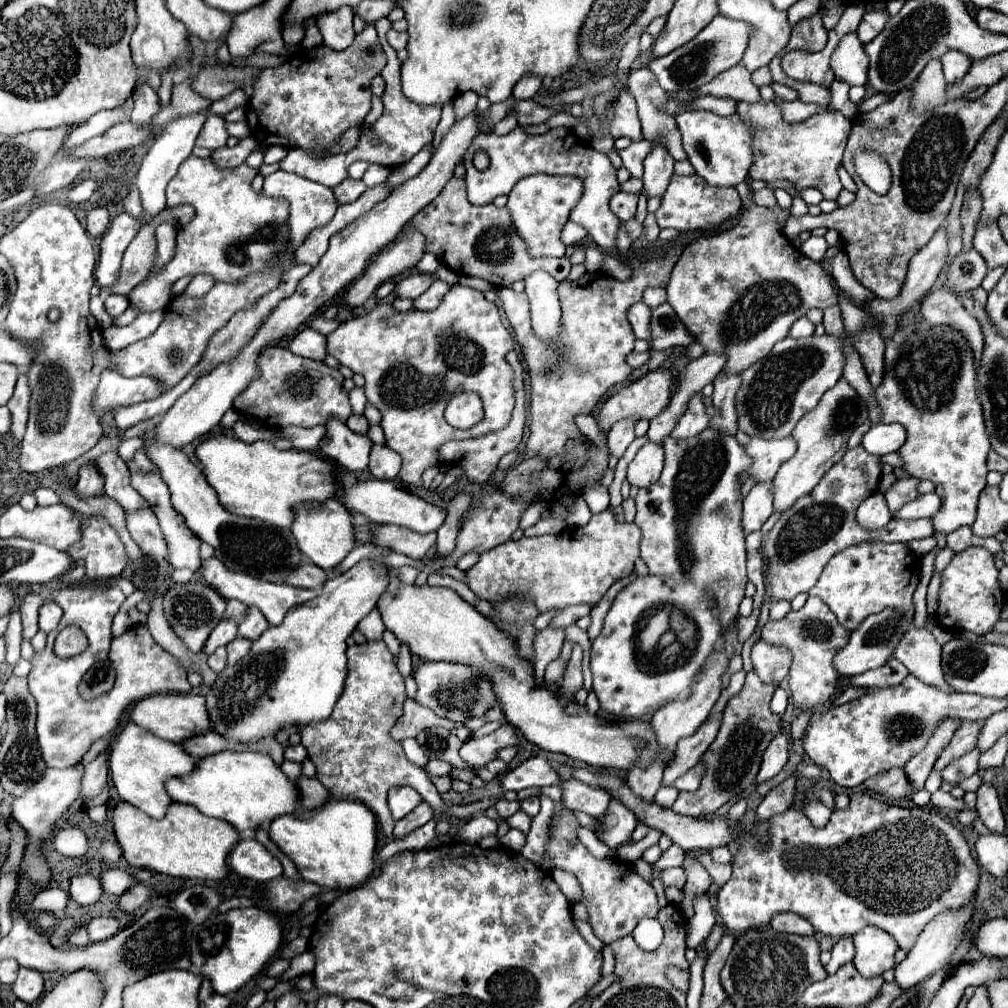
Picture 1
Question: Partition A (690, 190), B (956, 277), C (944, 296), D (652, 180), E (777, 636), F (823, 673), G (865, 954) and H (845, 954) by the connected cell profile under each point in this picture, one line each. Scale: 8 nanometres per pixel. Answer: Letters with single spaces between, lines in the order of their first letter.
A
B
C
D
E F
G
H

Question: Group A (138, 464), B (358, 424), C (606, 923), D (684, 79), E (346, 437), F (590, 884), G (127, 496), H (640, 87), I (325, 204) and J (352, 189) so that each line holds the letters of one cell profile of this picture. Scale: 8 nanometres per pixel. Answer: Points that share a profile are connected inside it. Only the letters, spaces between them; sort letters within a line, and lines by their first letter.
A
B
C F
D
E
G
H
I
J

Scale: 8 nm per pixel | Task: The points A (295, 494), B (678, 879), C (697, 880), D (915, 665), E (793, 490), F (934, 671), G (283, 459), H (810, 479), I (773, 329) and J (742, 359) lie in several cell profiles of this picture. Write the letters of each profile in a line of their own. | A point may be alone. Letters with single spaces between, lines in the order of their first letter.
A G
B
C
D F
E H
I J

